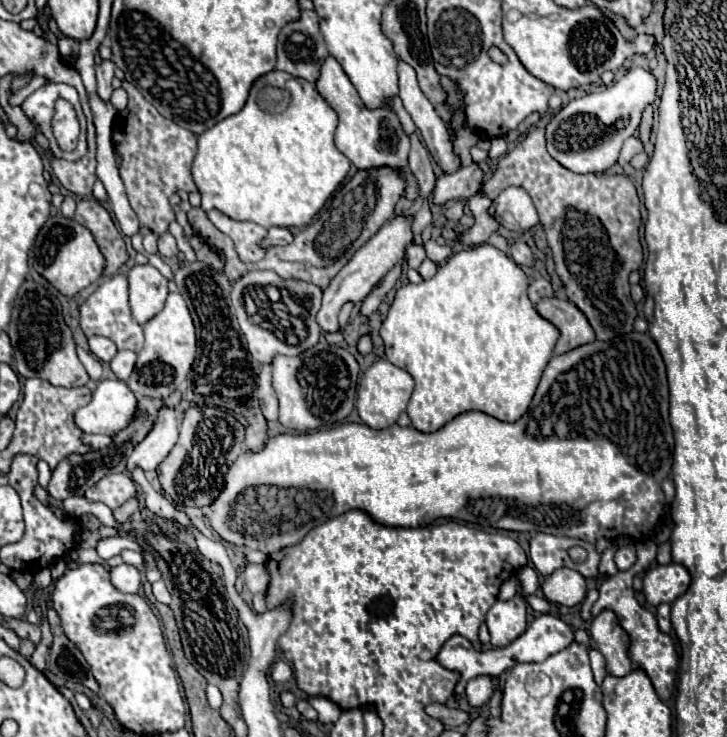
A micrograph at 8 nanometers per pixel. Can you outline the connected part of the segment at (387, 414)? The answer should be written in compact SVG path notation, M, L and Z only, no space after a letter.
M379 360L375 362L363 376L363 380L359 382L359 396L356 400L356 410L361 416L361 420L375 428L375 430L381 430L381 428L389 428L397 422L399 414L407 408L407 402L411 398L411 392L413 392L413 378L407 370L403 368L397 368L393 366L391 362L387 360Z

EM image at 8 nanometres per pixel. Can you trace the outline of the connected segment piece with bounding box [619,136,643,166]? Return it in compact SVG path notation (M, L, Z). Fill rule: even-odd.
M631 136L631 138L627 138L625 142L623 142L623 148L621 148L621 156L619 156L619 164L623 166L623 164L627 164L635 154L639 154L639 152L643 152L643 144L641 144L641 140L639 138L635 138L635 136Z

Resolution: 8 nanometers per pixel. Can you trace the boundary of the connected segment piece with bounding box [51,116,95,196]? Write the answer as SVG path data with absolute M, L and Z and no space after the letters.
M87 116L87 154L75 162L51 160L51 168L63 188L85 196L85 174L95 172L95 126L91 124L91 116Z

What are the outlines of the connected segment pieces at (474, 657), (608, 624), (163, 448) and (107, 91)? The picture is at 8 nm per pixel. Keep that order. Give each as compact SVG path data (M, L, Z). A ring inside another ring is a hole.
M541 614L537 616L529 626L527 630L515 638L511 644L503 646L503 648L489 648L489 650L477 650L467 638L455 634L451 636L439 650L439 654L435 656L435 660L451 670L451 672L457 672L459 674L459 682L455 684L455 696L463 694L463 688L467 684L467 680L471 680L471 676L481 676L481 674L489 674L489 676L501 676L507 668L513 668L515 664L519 662L543 662L547 656L563 650L567 644L571 644L573 640L573 632L571 628L557 616L553 614Z
M603 610L591 622L591 644L605 656L607 672L613 676L625 676L633 670L633 662L629 658L631 638L621 628L613 610Z
M161 408L157 420L153 422L151 432L135 446L133 454L129 456L127 470L131 472L135 466L141 466L143 470L155 470L161 460L171 452L179 436L175 410L173 408Z
M103 60L101 64L95 66L95 72L97 72L97 92L99 96L103 96L103 100L109 100L111 98L111 80L113 80L113 70L115 70L115 64L111 60Z

